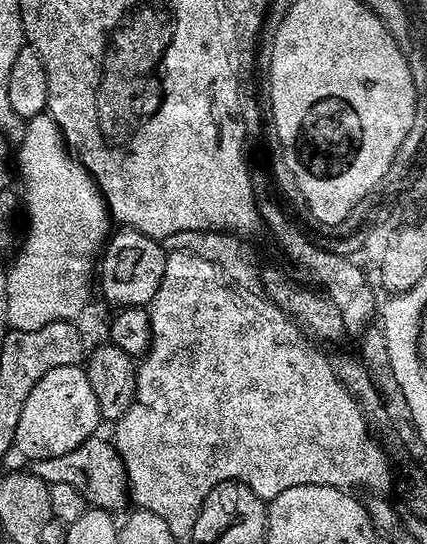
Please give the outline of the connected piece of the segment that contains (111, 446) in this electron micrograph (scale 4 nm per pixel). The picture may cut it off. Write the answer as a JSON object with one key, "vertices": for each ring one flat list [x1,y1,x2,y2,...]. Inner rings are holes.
{"vertices":[[99,434,92,435,86,441,82,441,78,449,70,449,70,453,62,453,62,457,33,459,30,463,30,470,42,482,49,485,61,483,78,489,78,493,82,493,89,507,100,507,109,513,117,513,116,511,120,510,123,512,130,503,126,465,118,453,115,442,111,438,100,438]]}

